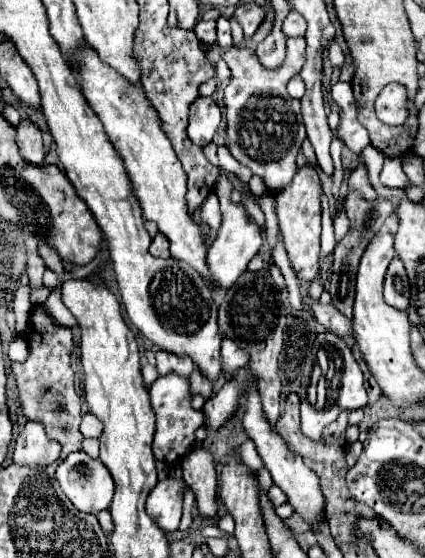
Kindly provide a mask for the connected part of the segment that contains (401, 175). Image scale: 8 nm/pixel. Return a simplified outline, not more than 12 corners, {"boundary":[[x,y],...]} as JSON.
{"boundary":[[384,157],[378,179],[386,187],[406,187],[402,161]]}

